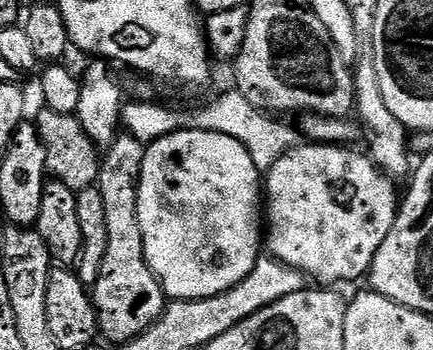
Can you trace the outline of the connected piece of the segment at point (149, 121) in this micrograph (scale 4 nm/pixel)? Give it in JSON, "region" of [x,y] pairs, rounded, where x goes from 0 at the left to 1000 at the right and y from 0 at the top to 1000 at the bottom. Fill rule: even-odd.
{"region":[[[529,254],[522,271],[503,277],[494,294],[464,306],[457,317],[388,317],[363,294],[298,294],[279,311],[279,346],[286,371],[330,411],[349,411],[363,397],[402,386],[406,374],[494,374],[543,391],[580,437],[580,460],[589,460],[594,486],[617,494],[644,449],[674,431],[691,409],[691,374],[684,360],[665,363],[665,349],[598,314],[570,277],[561,277],[545,254]]]}

